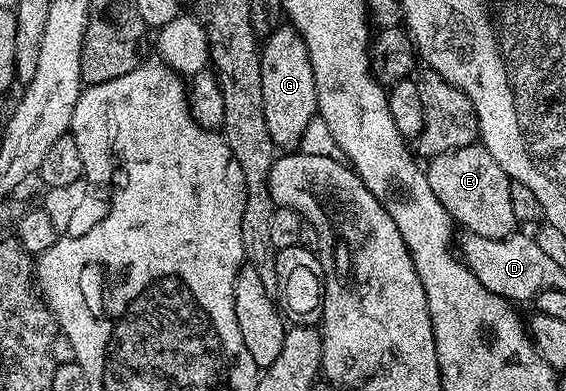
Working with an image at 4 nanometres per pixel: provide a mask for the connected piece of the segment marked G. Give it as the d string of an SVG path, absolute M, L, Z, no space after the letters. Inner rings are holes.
M280 24L273 32L265 35L260 53L264 124L268 124L268 136L272 136L275 147L297 147L304 136L304 130L318 114L318 93L308 48L293 26Z

